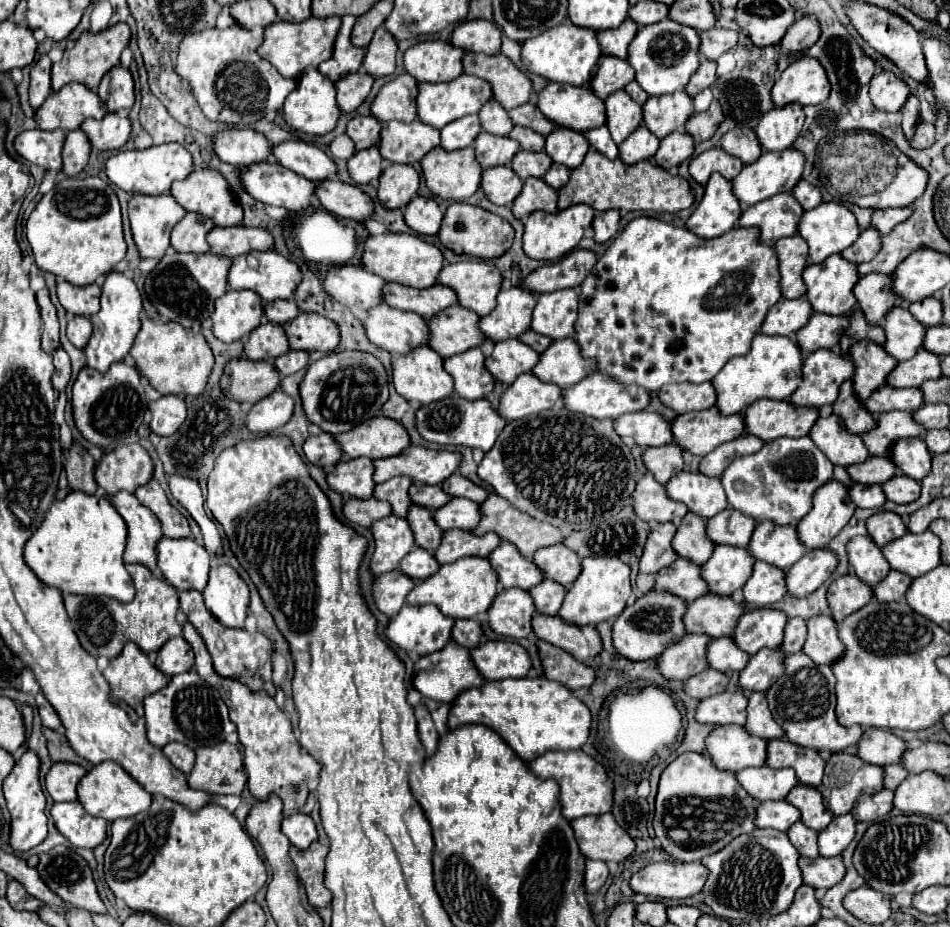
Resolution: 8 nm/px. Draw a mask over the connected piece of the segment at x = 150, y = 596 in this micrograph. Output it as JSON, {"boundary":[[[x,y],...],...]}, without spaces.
{"boundary":[[[126,565],[132,569],[132,579],[136,585],[136,597],[132,603],[120,603],[106,597],[84,597],[84,595],[64,595],[64,605],[72,627],[82,643],[82,647],[92,655],[106,655],[114,659],[122,653],[128,641],[142,647],[144,653],[158,651],[168,639],[182,635],[182,625],[176,621],[178,613],[178,591],[164,579],[156,577],[144,565]]]}

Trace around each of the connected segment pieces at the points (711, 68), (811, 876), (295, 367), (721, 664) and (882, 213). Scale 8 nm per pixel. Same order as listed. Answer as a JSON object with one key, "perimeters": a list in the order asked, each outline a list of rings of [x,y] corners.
{"perimeters":[[[[700,59],[700,67],[696,69],[696,73],[690,77],[688,85],[686,85],[686,93],[690,97],[694,97],[698,91],[710,87],[716,81],[716,63],[710,59]]],[[[800,857],[798,867],[802,871],[804,885],[810,885],[814,889],[830,889],[838,881],[842,881],[842,873],[846,873],[842,865],[842,857],[818,857],[818,859],[806,859]]],[[[290,351],[286,355],[280,355],[276,361],[274,361],[274,367],[276,371],[286,377],[286,375],[294,375],[298,373],[300,369],[304,369],[308,365],[308,353],[302,353],[302,351]]],[[[722,637],[712,639],[708,643],[706,659],[712,669],[728,673],[728,671],[742,671],[750,657],[746,657],[740,649],[734,649],[734,645],[730,645],[730,637]]],[[[910,207],[874,211],[874,215],[872,215],[872,227],[874,227],[880,235],[886,235],[886,233],[890,233],[890,229],[894,229],[894,225],[906,221],[906,217],[910,217],[910,211],[912,211]]]]}

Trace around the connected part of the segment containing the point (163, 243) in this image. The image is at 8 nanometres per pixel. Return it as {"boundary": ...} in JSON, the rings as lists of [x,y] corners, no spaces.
{"boundary":[[[136,195],[128,203],[134,243],[142,259],[160,259],[170,245],[170,229],[186,211],[170,195]]]}

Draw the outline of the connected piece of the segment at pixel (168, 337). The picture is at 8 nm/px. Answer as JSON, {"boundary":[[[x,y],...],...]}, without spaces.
{"boundary":[[[152,319],[142,321],[142,329],[134,339],[130,355],[134,357],[138,371],[160,395],[178,395],[184,399],[184,403],[187,395],[196,397],[204,391],[208,375],[214,367],[214,355],[204,335],[194,335],[190,329],[184,329],[178,323],[156,323]]]}

